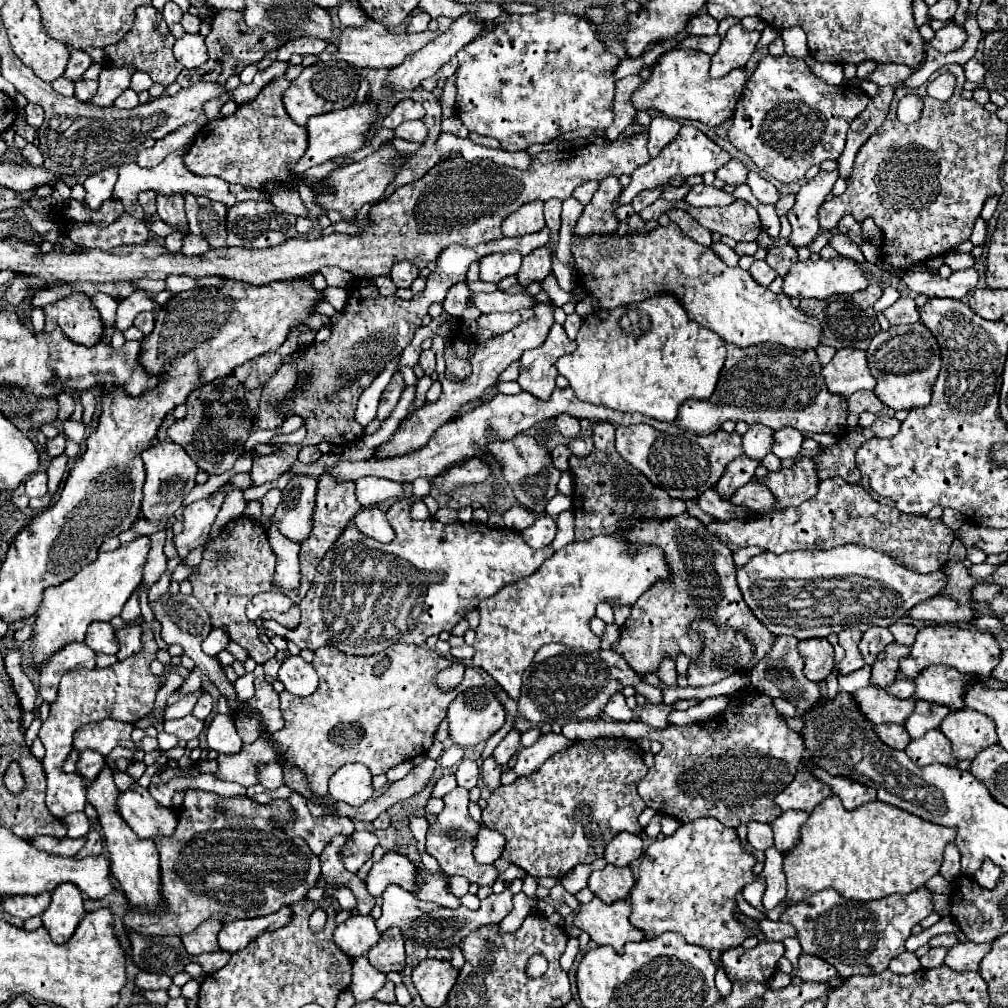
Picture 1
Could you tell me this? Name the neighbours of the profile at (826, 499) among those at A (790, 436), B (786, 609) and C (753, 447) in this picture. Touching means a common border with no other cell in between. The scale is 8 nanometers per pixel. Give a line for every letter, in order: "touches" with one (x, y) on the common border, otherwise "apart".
A: apart
B: touches (858, 545)
C: apart

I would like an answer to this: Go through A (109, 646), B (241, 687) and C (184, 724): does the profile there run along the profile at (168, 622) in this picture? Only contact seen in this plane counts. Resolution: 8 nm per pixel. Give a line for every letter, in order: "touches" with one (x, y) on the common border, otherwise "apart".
A: apart
B: touches (234, 696)
C: apart

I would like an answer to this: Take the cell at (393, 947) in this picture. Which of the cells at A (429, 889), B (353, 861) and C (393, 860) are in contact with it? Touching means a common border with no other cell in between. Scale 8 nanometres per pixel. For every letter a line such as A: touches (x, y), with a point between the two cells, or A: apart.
A: apart
B: apart
C: apart

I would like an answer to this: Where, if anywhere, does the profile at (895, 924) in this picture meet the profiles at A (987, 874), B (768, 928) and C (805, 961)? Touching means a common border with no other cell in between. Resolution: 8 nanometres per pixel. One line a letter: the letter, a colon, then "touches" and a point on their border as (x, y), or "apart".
A: apart
B: touches (791, 925)
C: touches (826, 961)

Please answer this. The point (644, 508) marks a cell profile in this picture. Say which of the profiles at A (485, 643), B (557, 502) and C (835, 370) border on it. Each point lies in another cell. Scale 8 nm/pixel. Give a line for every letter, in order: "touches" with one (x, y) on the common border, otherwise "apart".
A: touches (594, 536)
B: touches (572, 501)
C: apart

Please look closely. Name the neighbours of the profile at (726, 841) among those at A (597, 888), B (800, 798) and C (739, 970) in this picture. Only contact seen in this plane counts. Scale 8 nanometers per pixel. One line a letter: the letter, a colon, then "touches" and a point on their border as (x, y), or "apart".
A: touches (631, 889)
B: apart
C: touches (731, 947)

